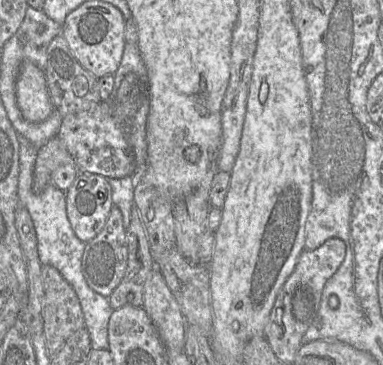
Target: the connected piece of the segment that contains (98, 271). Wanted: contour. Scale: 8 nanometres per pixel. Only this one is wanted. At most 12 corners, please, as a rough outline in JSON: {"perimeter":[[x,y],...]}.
{"perimeter":[[113,206],[86,243],[82,271],[109,298],[128,260],[122,213]]}

